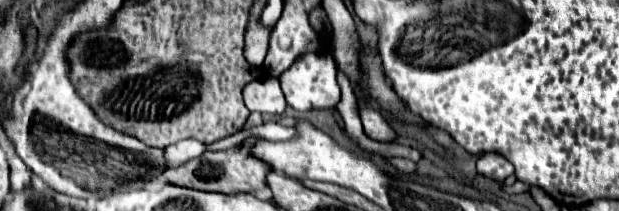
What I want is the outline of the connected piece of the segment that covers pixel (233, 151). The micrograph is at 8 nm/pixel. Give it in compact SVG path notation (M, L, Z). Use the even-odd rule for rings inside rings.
M255 138L245 140L241 146L221 150L221 152L203 152L201 156L185 162L179 168L167 168L163 176L167 178L169 184L175 186L185 186L185 188L195 188L195 190L207 190L207 192L221 192L221 194L239 194L239 192L255 192L265 188L265 176L271 172L271 168L253 158L249 154L249 146L255 142Z

